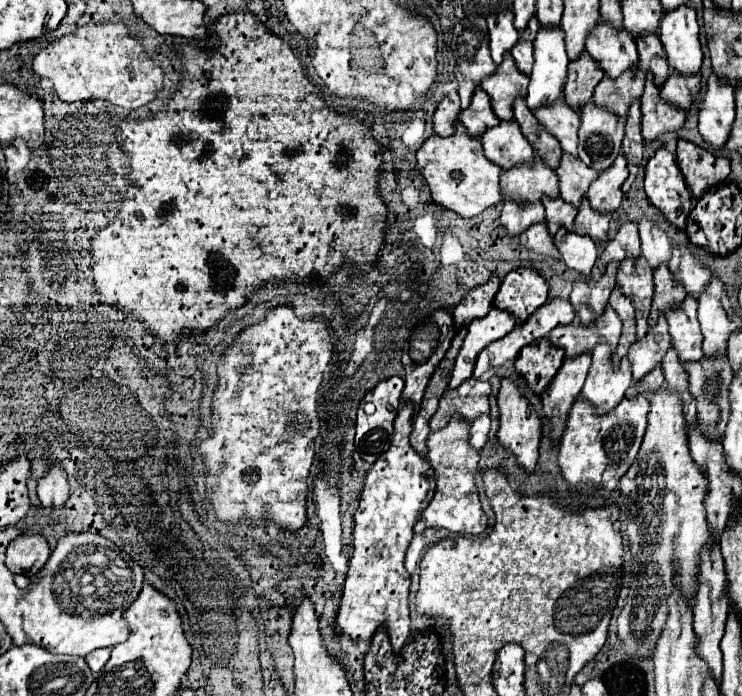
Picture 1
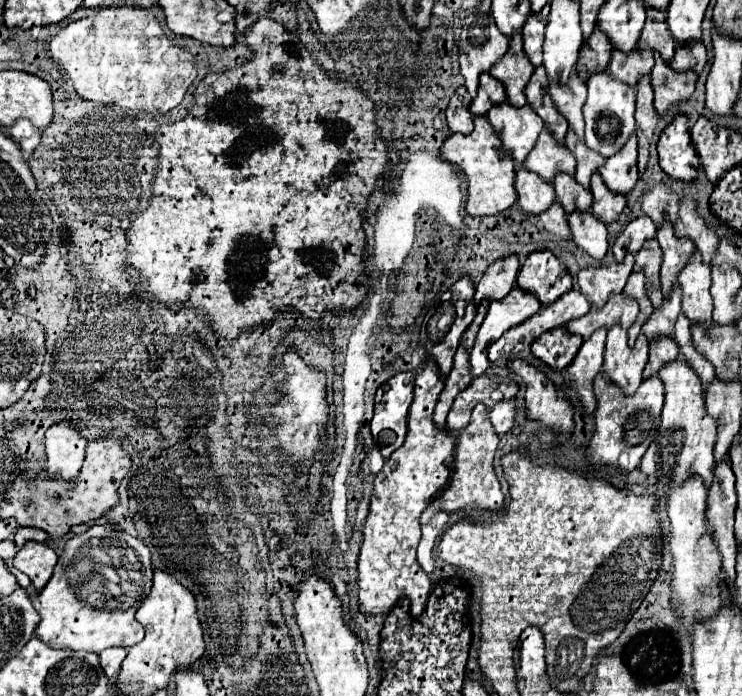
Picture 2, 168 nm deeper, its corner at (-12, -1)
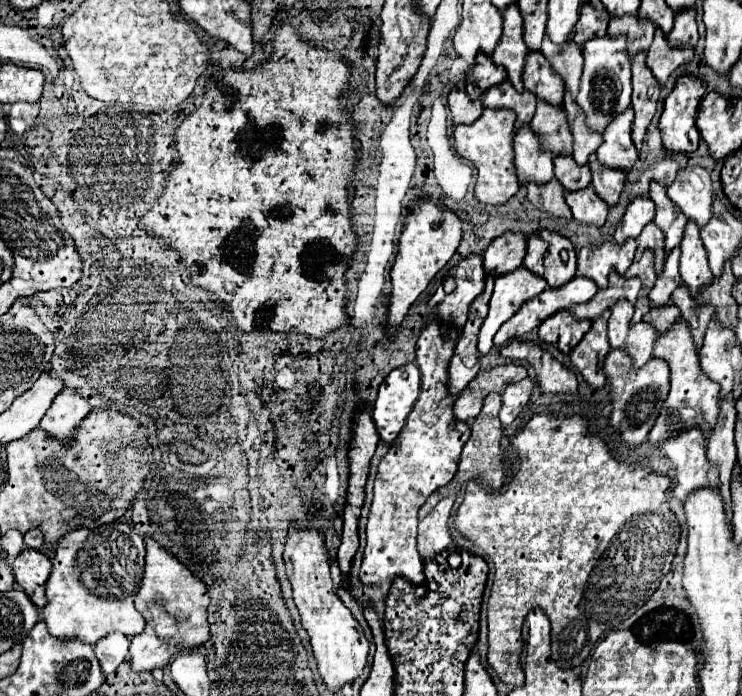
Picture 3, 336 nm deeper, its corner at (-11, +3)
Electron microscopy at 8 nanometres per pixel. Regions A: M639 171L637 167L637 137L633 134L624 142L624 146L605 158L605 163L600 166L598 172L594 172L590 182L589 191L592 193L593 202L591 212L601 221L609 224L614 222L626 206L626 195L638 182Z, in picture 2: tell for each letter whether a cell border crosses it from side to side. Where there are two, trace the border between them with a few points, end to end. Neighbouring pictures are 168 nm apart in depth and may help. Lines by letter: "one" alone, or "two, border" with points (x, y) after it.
A: two, border (599, 172), (603, 182), (613, 192), (620, 192), (624, 196)

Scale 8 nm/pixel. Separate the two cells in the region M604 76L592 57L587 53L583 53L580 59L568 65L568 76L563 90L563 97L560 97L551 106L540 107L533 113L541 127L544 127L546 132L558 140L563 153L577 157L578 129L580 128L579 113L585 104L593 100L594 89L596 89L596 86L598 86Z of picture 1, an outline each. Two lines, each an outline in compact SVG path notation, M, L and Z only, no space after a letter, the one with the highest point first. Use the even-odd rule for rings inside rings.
M583 53L575 63L568 65L568 76L563 90L563 99L573 112L579 112L593 100L594 89L604 74L592 57Z
M560 97L551 106L540 107L533 114L541 127L544 127L546 132L558 140L563 153L577 157L579 112L569 109L563 97Z

